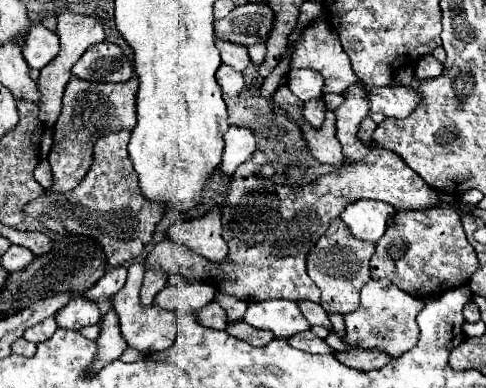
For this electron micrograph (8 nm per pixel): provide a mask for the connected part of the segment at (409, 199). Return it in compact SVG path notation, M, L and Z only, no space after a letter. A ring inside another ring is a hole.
M357 82L357 86L349 86L349 90L345 90L343 104L335 110L337 140L341 142L341 146L345 146L343 150L345 164L339 170L331 174L323 174L309 184L295 186L295 184L273 182L271 178L259 176L259 170L265 164L265 158L261 158L263 152L257 152L253 160L237 168L231 180L231 194L227 196L227 204L223 206L223 214L221 214L223 240L227 243L229 258L231 258L231 262L227 264L229 268L223 270L218 276L223 280L217 282L221 290L245 302L261 302L269 298L287 298L293 302L297 300L319 302L319 288L309 278L307 266L305 266L307 252L325 234L331 220L337 218L341 210L345 210L345 206L357 200L381 200L381 202L391 204L397 210L425 210L425 208L433 208L435 204L439 204L439 194L431 190L429 186L425 186L425 182L417 174L413 174L413 170L409 170L409 166L405 166L403 160L397 158L397 154L391 154L389 150L369 150L365 142L357 138L361 120L369 116L369 102L365 102L365 90L369 88L363 82Z

